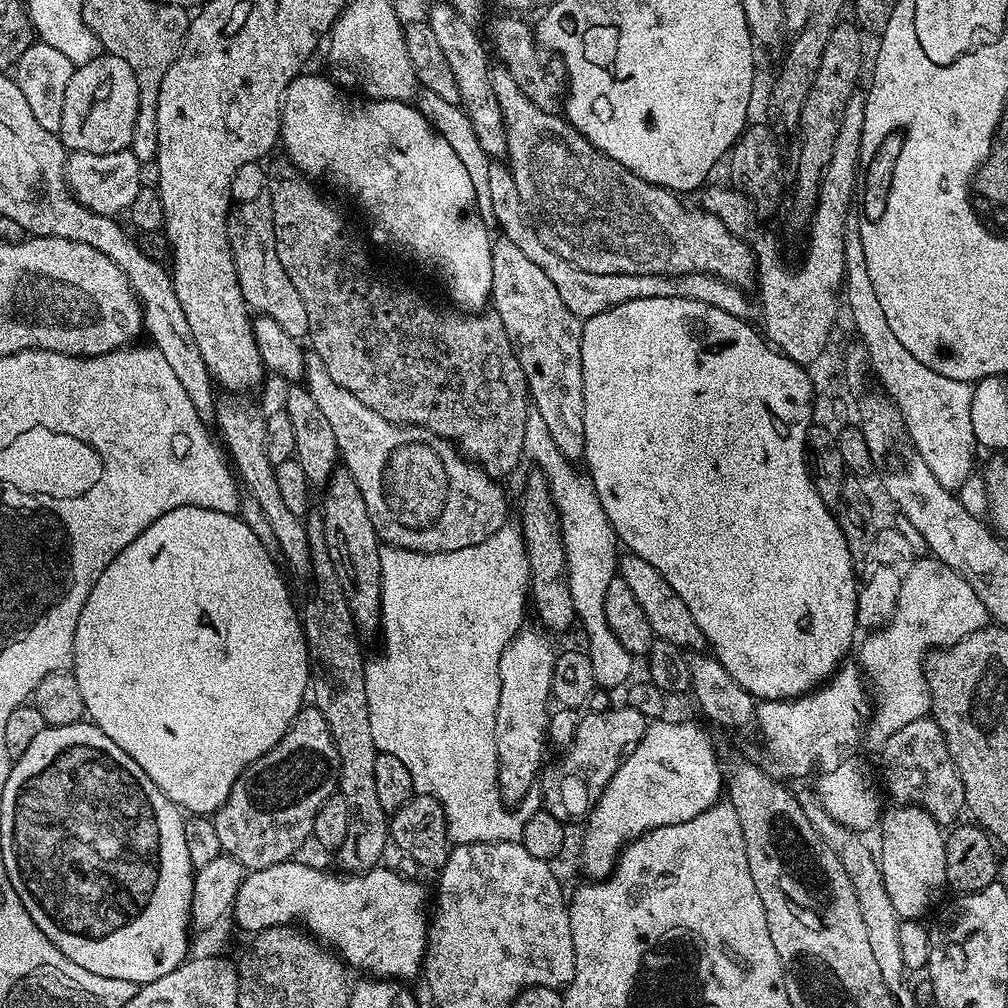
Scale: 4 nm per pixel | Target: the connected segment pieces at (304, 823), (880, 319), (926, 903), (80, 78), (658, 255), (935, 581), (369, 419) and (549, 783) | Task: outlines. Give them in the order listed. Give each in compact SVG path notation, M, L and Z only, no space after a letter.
M315 706L301 708L286 735L266 754L262 754L262 758L238 774L226 802L214 814L221 853L234 857L245 870L254 872L293 859L296 851L304 843L309 843L314 818L337 791L339 774L338 750L332 741L330 726L326 726L326 718L322 718Z
M863 262L844 263L843 287L846 292L848 288L848 312L856 323L857 334L864 339L862 347L867 353L867 363L872 372L876 371L881 386L885 388L881 389L902 414L907 439L916 443L915 455L930 466L930 474L934 474L944 488L959 490L964 480L973 475L972 459L978 453L974 425L970 422L973 385L966 380L946 378L946 374L922 366L922 362L918 362L918 358L898 342L894 330L890 330L886 322L886 314L882 314L878 294L874 294L874 282L870 282L870 270Z
M899 805L893 807L894 810L888 811L881 817L880 831L882 830L882 838L880 840L880 848L878 847L878 859L880 862L880 869L883 872L883 882L886 884L887 893L890 895L890 902L894 905L895 912L900 916L902 920L912 922L915 920L923 919L924 914L928 913L932 906L941 898L942 892L946 890L947 887L947 872L946 872L946 852L945 852L945 833L941 828L941 825L937 823L935 818L924 811L922 808L910 805Z
M101 54L98 58L94 58L90 62L79 65L73 71L70 78L70 86L66 86L66 98L62 101L62 126L59 130L59 138L64 143L68 152L85 152L86 154L114 154L115 152L123 152L131 149L132 139L134 138L134 122L138 118L138 110L140 103L138 102L138 78L134 78L134 70L130 70L130 66L122 58Z
M496 66L491 69L492 77L490 78L490 86L494 86L494 98L498 98L498 106L502 110L502 118L504 119L504 129L506 130L506 163L508 168L514 174L514 182L518 185L518 198L522 198L522 206L524 207L524 215L532 229L538 234L538 238L547 248L554 250L554 254L558 254L558 258L562 258L566 262L570 262L574 266L578 266L582 270L586 270L590 274L634 274L635 276L688 276L691 272L707 272L710 276L716 276L717 279L723 280L725 284L731 286L745 286L744 284L753 283L754 280L754 252L751 252L733 231L729 225L720 219L715 211L703 212L700 208L687 208L683 204L681 197L677 193L669 192L666 188L659 188L657 184L646 182L642 178L638 178L638 174L634 174L630 170L626 170L626 166L622 166L622 162L614 162L614 158L610 158L606 154L602 154L590 141L573 124L569 124L563 115L555 112L547 112L546 110L538 110L538 106L534 106L534 102L530 102L530 98L526 98L522 94L522 90L514 78L510 78L508 69L503 66Z
M928 558L928 561L917 559L915 571L924 572L925 596L916 596L916 572L908 571L900 577L901 588L898 590L896 608L892 614L892 628L884 632L884 636L876 636L864 644L864 668L868 668L867 687L870 689L874 707L866 724L868 744L874 750L880 750L892 734L902 730L910 722L925 719L932 711L932 696L928 692L928 683L924 677L924 658L929 652L938 648L947 648L949 644L962 642L970 634L989 623L990 617L986 606L982 606L982 598L970 590L970 582L962 578L953 568L946 566L941 560Z
M309 351L307 355L312 359L312 372L320 390L320 396L314 397L314 406L318 406L318 410L322 410L322 418L330 422L339 459L354 482L358 482L370 522L385 545L411 552L425 552L427 548L460 548L460 544L476 544L476 540L493 536L498 529L505 527L508 500L485 469L465 458L443 436L435 436L426 427L395 424L382 418L370 410L370 406L358 402L354 394L342 390L342 386L338 386L330 374L326 374L326 366L316 352Z
M627 704L612 710L598 710L581 715L570 745L562 760L547 774L542 787L542 804L545 811L562 822L583 819L602 790L617 772L627 753L636 748L644 737L648 719Z

